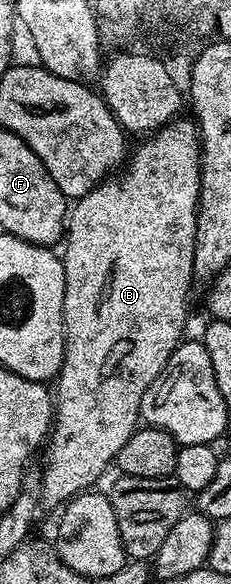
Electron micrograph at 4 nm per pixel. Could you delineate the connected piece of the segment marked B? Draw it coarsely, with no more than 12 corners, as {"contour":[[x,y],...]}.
{"contour":[[178,116],[69,207],[40,498],[117,459],[183,341],[202,148]]}

